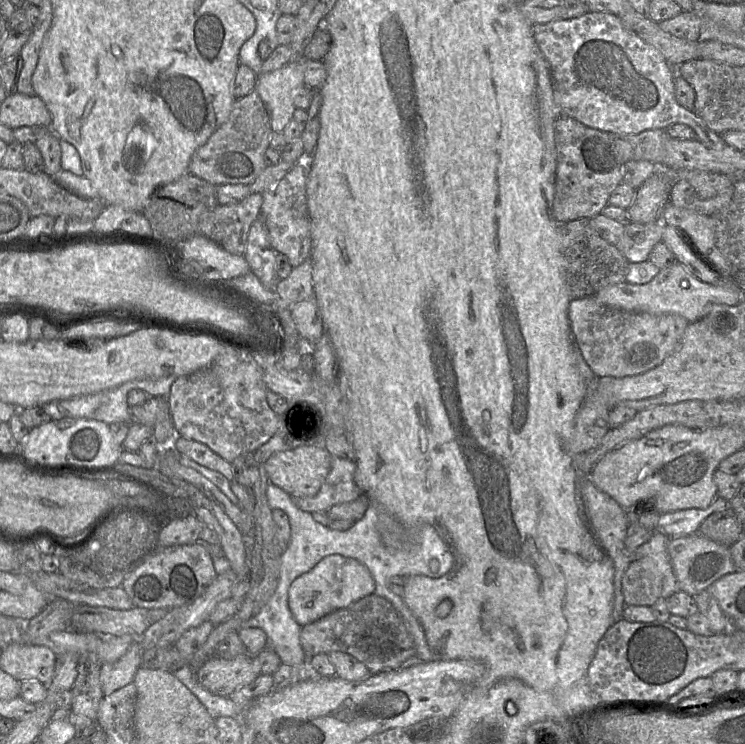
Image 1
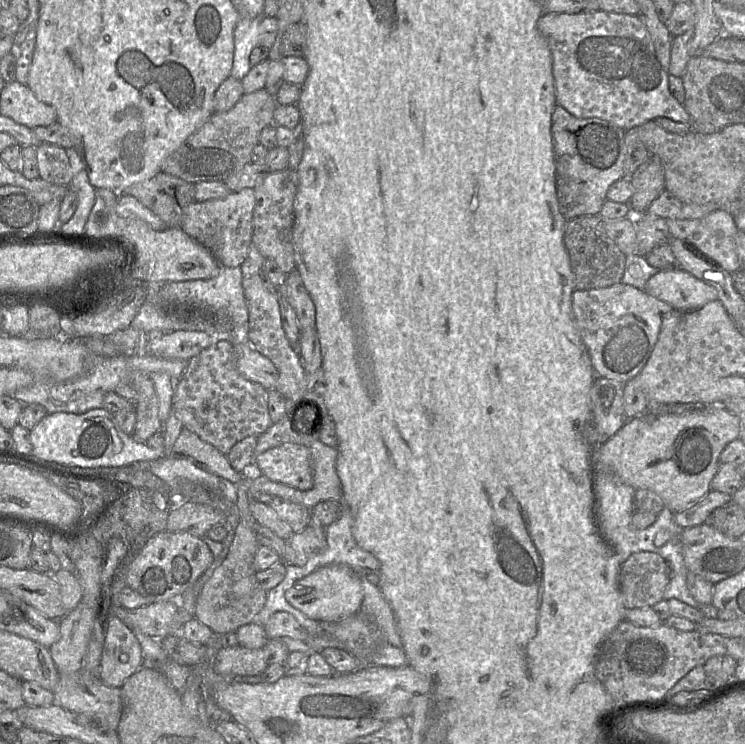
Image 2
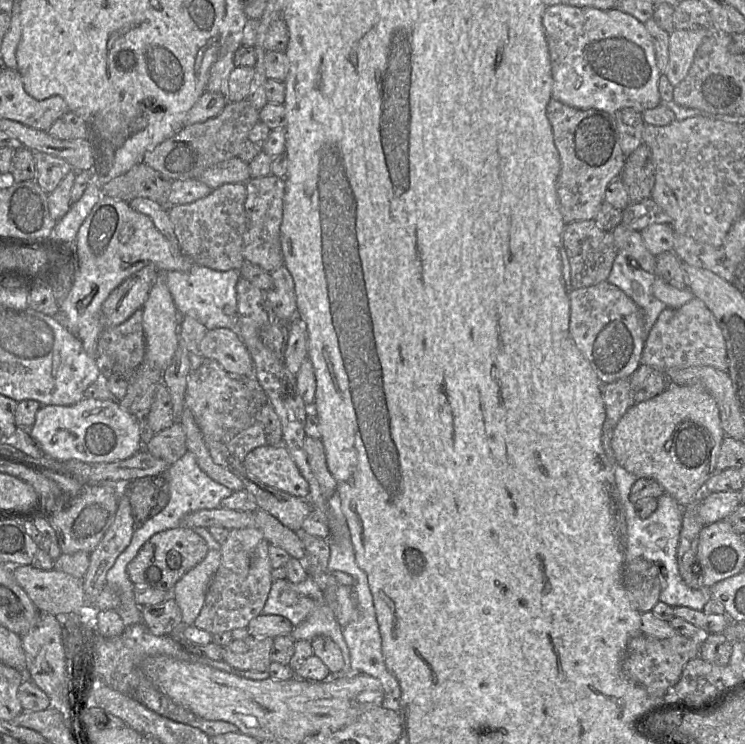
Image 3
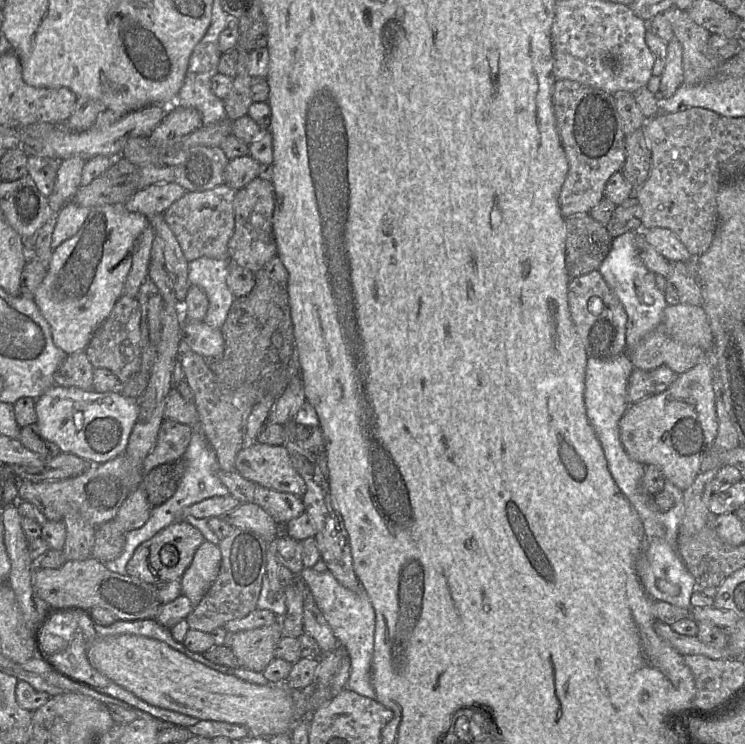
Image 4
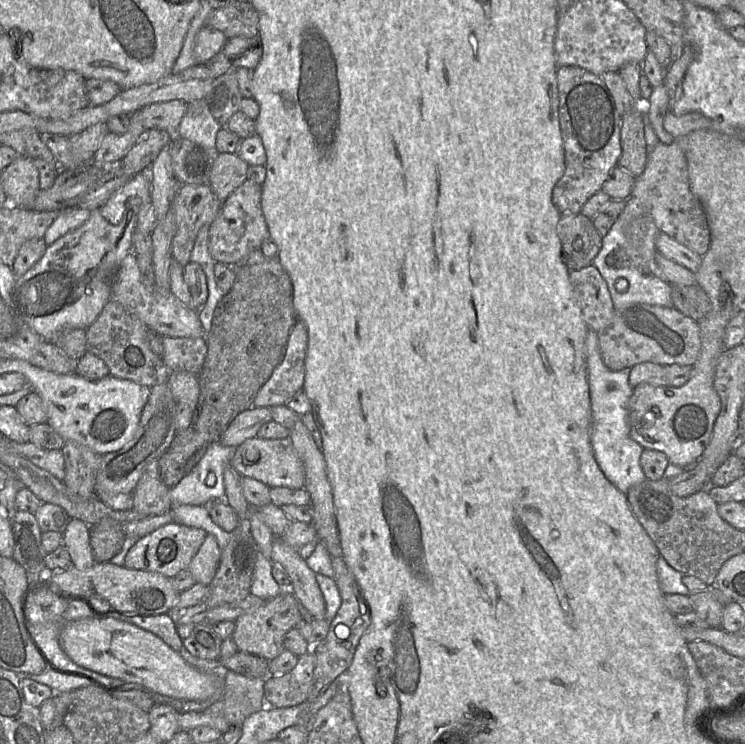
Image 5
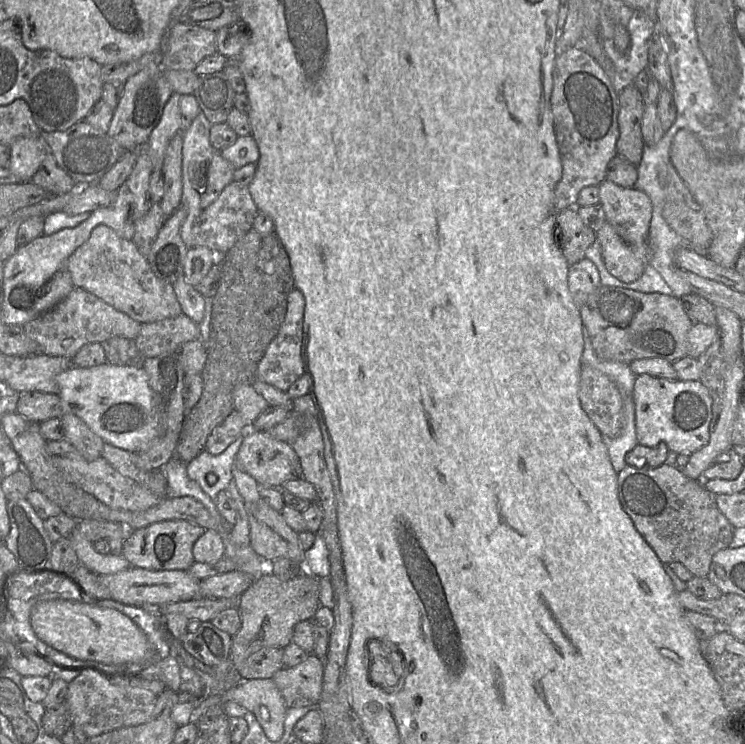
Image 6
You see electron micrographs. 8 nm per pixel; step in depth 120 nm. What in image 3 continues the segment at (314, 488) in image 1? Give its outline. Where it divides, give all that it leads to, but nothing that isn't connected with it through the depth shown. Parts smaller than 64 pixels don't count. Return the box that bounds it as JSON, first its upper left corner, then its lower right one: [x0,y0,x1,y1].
[242,444,309,499]

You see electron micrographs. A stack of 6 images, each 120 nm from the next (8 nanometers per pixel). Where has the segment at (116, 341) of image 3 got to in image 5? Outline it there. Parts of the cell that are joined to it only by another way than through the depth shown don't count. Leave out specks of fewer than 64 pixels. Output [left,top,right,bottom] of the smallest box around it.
[86,299,171,388]

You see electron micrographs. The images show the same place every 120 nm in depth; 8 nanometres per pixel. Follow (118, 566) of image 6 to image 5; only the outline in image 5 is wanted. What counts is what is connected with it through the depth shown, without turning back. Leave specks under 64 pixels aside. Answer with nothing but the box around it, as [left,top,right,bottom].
[63,517,96,569]

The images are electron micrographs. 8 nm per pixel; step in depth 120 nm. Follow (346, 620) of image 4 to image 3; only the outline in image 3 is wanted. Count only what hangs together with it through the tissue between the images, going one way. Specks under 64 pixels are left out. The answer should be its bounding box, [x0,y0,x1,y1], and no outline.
[342,573,401,712]

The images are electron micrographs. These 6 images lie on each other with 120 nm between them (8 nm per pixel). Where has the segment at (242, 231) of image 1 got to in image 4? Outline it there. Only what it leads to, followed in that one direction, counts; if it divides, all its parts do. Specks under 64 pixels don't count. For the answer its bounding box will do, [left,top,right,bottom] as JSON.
[163,184,236,262]

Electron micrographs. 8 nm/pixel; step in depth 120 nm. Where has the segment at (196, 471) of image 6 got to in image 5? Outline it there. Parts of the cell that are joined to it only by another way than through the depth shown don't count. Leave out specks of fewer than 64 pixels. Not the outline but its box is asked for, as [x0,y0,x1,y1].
[170,443,236,505]

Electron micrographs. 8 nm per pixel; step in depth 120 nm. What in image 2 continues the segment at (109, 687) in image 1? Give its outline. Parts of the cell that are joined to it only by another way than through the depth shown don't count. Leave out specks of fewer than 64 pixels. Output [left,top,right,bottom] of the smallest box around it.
[98,615,145,688]

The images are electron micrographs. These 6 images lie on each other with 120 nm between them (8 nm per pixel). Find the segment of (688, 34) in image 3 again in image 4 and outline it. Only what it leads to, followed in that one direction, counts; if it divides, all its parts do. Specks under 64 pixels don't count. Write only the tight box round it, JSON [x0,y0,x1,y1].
[658,37,683,99]

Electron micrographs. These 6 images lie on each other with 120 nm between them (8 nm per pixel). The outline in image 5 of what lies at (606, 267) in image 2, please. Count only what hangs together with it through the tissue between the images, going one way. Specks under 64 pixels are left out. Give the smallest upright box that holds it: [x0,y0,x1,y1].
[557,213,602,271]

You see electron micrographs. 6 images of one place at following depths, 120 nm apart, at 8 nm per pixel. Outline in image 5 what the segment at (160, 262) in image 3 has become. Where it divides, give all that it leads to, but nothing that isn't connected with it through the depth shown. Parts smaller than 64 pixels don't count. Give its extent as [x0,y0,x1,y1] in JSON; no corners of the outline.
[10,207,138,342]

